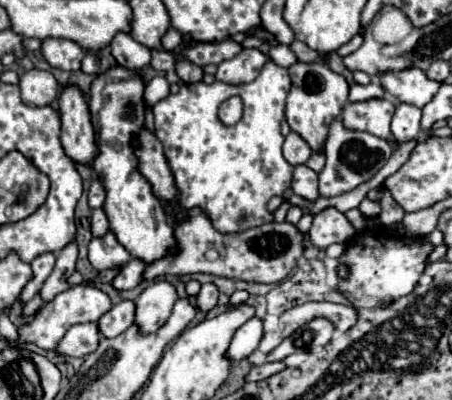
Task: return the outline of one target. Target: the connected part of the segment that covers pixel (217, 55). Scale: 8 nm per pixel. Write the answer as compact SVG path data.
M222 41L222 43L196 43L190 49L184 49L176 55L176 61L192 61L194 65L208 65L208 63L222 63L226 59L232 59L240 51L240 43L234 41Z

